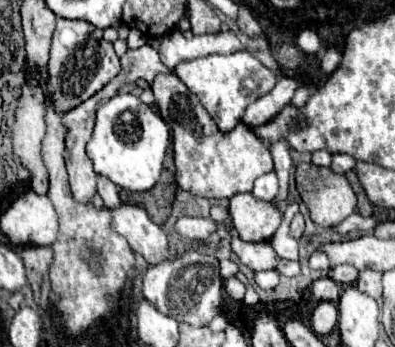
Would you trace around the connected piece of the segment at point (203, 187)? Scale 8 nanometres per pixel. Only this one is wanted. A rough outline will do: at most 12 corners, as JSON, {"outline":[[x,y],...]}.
{"outline":[[174,75],[152,91],[176,183],[212,199],[272,171],[254,129],[222,133]]}

